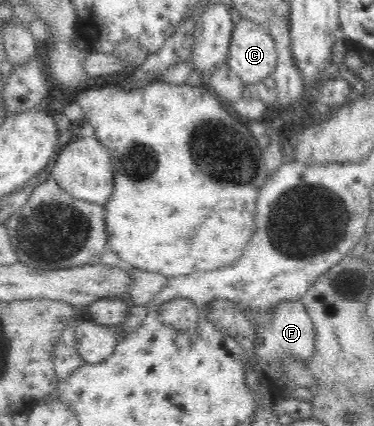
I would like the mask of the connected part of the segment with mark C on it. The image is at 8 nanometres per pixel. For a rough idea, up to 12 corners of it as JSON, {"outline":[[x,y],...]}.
{"outline":[[235,21],[225,61],[245,84],[276,60],[266,28]]}

